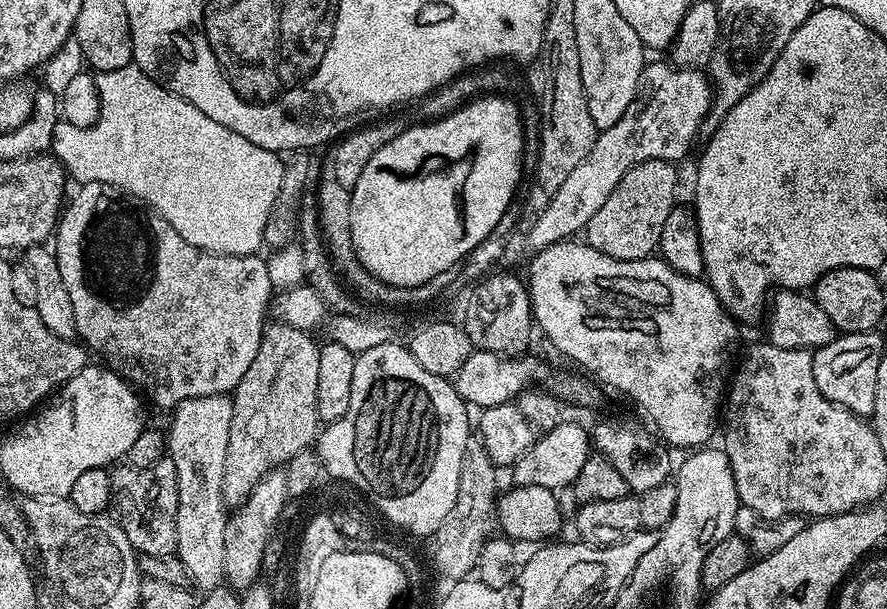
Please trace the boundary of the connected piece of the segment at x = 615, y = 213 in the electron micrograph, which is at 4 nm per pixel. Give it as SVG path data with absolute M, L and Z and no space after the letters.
M651 160L634 166L614 186L614 194L606 198L598 214L590 218L586 243L615 260L647 260L659 249L662 225L670 210L676 207L676 168L671 160Z

